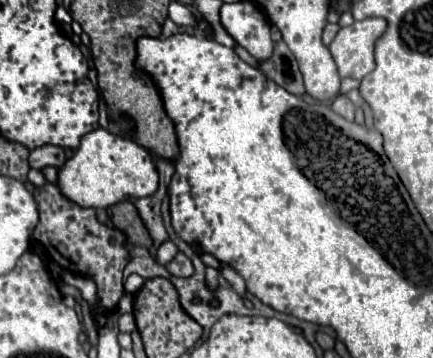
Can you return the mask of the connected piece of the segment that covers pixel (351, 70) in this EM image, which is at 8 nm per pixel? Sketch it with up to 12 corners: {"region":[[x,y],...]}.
{"region":[[384,18],[340,28],[328,46],[340,78],[374,68]]}

